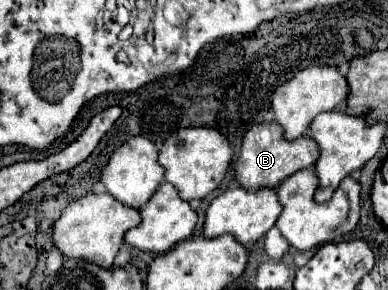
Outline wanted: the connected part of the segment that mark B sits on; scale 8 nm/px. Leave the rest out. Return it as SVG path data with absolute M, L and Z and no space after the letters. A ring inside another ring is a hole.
M266 122L254 126L242 142L240 148L240 158L236 160L236 180L244 188L260 188L260 186L270 186L276 188L280 186L282 180L292 176L298 170L312 168L318 160L318 144L310 136L302 136L298 140L286 140L282 138L282 126L276 122Z

